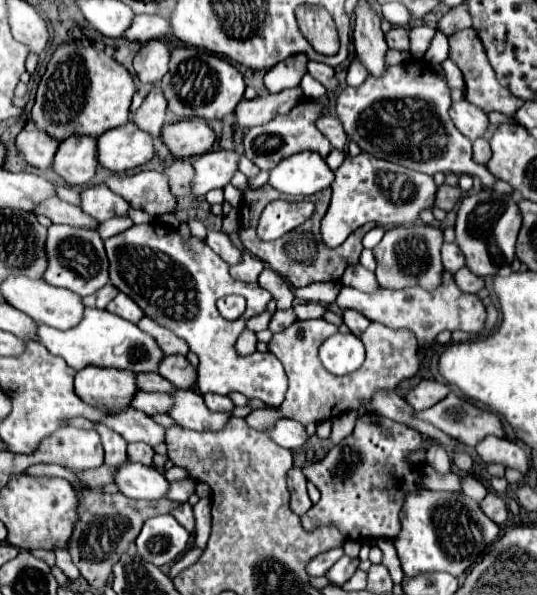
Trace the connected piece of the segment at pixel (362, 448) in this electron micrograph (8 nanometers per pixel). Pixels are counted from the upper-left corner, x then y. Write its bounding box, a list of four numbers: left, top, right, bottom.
[301,415,425,541]

